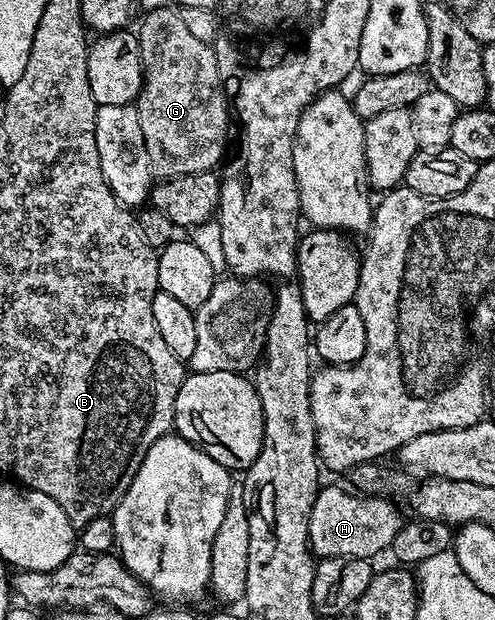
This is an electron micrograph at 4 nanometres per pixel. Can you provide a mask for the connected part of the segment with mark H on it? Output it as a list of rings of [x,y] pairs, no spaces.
[[[329,485],[320,490],[311,507],[309,516],[309,547],[314,558],[322,557],[368,557],[376,558],[376,553],[381,553],[390,548],[395,535],[401,529],[403,516],[392,505],[390,498],[385,495],[358,495],[348,488],[340,489],[337,485]]]

